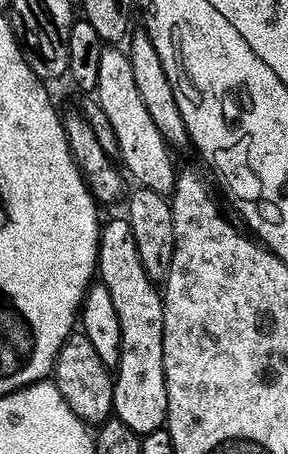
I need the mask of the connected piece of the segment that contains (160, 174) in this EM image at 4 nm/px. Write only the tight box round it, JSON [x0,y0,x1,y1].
[96,47,176,194]

